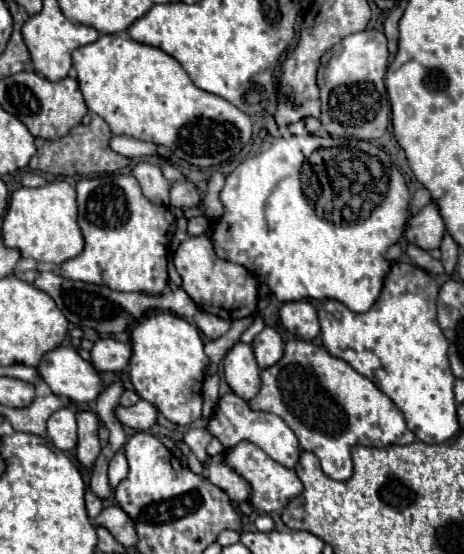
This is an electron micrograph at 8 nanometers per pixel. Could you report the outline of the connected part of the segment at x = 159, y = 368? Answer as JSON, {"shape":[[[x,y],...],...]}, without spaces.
{"shape":[[[153,313],[133,329],[133,357],[129,377],[135,393],[157,405],[157,409],[175,425],[191,425],[201,417],[201,387],[209,357],[203,353],[199,329],[173,313]]]}

